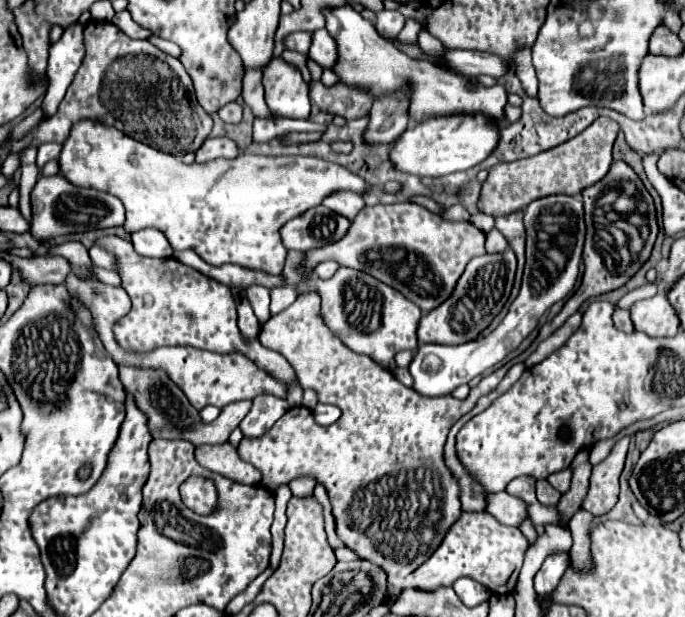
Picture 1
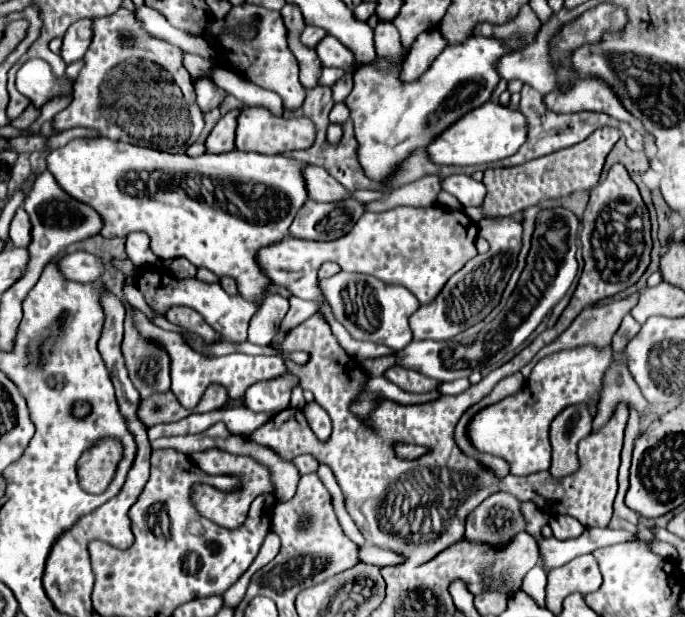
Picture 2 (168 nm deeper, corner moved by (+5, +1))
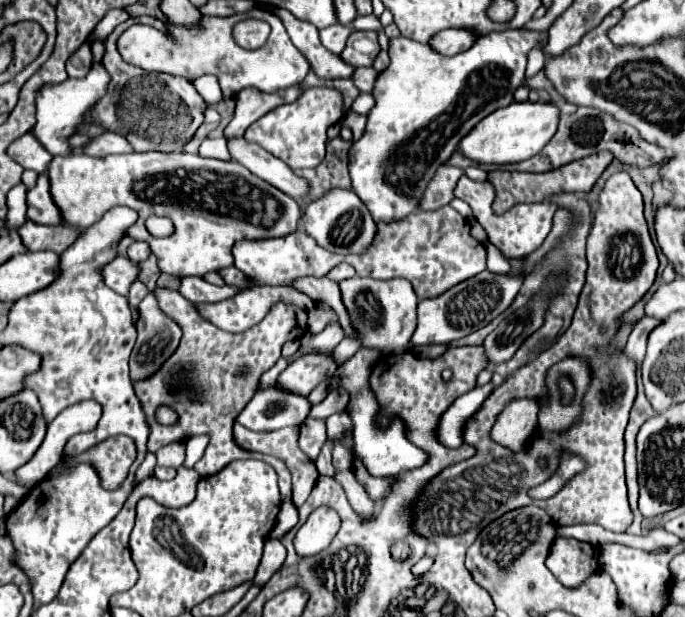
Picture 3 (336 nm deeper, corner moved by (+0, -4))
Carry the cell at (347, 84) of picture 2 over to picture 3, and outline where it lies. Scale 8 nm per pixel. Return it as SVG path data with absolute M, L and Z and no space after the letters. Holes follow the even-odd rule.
M359 93L359 95L357 95L357 99L355 99L355 101L353 101L353 105L351 105L351 109L353 109L353 111L363 113L363 115L367 115L371 107L373 107L373 97L371 97L369 93Z

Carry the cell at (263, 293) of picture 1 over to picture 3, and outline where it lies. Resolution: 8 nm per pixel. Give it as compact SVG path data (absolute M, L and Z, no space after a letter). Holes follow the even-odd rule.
M71 153L65 157L53 157L49 165L51 179L51 195L67 225L71 227L91 227L97 223L103 213L115 205L133 207L139 213L137 223L127 229L127 237L135 241L145 241L151 245L151 251L157 257L157 265L163 273L185 277L185 275L205 275L209 271L219 271L233 265L233 245L237 241L259 241L271 237L285 237L297 231L301 219L299 203L277 187L265 183L257 175L249 173L241 163L229 159L203 159L191 153L123 153L123 155L107 155L107 157L89 157L85 153ZM147 217L169 217L173 221L173 235L157 239L145 229Z

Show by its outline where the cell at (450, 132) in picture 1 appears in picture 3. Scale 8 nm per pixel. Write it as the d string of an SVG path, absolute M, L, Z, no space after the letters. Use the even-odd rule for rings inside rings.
M511 103L481 119L459 143L459 151L475 163L519 163L533 157L557 131L557 107L551 103Z

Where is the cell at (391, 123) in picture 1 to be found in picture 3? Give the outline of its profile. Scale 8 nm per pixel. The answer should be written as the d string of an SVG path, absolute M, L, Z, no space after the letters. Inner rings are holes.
M443 29L429 41L429 45L433 49L437 49L439 55L451 57L451 55L457 55L457 53L469 49L475 39L477 37L473 33L469 33L467 29Z

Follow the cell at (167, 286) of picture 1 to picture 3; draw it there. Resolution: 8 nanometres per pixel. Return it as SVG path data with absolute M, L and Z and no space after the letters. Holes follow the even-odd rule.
M255 287L255 289L247 289L243 293L237 293L229 299L217 301L217 303L195 303L195 309L199 311L201 317L205 317L213 325L221 327L223 331L243 333L245 329L251 329L253 325L257 325L261 321L261 317L265 317L269 313L269 309L279 301L289 303L289 305L297 305L301 309L313 307L313 301L309 299L309 295L305 295L303 291L299 291L295 287Z

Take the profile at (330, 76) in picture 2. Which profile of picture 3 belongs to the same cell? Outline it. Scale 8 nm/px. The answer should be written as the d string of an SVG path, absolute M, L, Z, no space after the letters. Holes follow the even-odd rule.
M361 67L361 69L355 69L353 75L351 75L351 81L355 83L355 87L361 91L361 93L369 93L373 89L373 81L377 77L377 71L371 69L371 67Z

